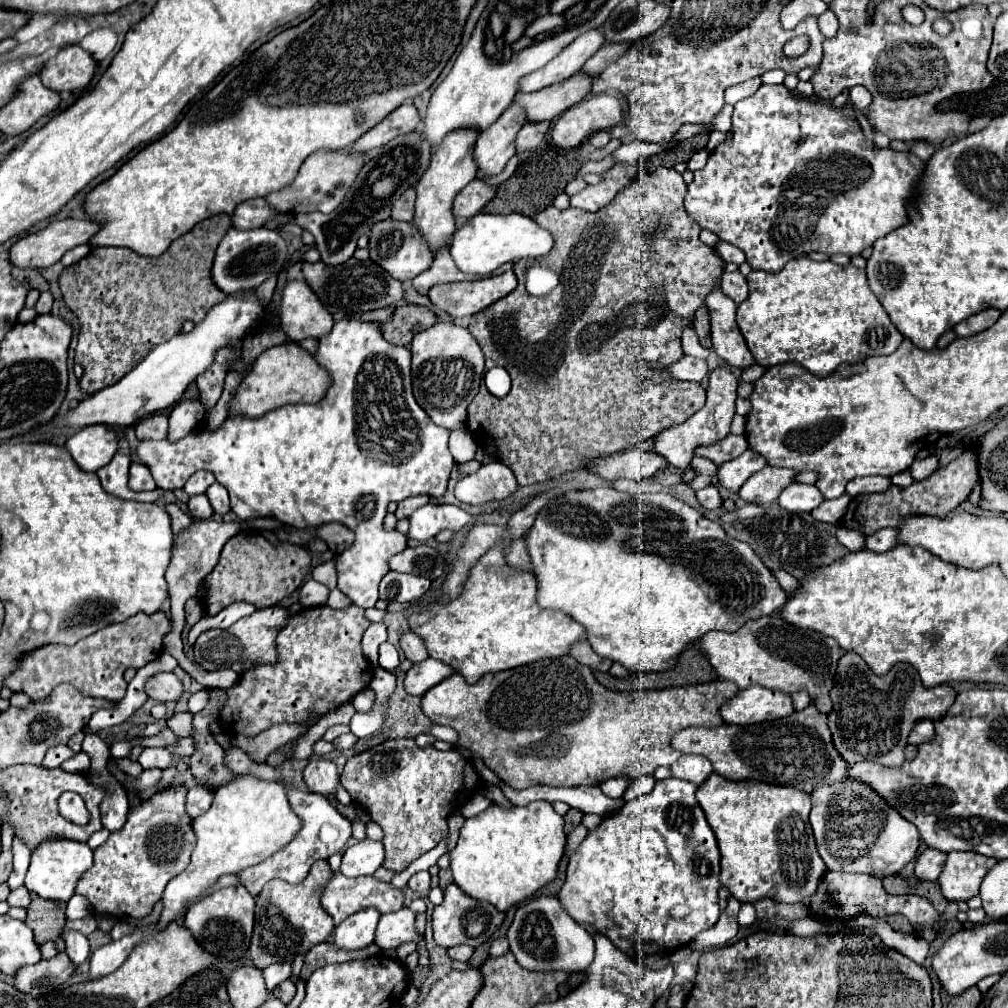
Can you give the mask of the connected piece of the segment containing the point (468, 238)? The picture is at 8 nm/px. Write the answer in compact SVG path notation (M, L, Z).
M479 213L471 221L467 221L459 231L455 231L451 239L451 257L461 271L485 277L485 275L491 275L497 267L501 267L507 261L515 263L527 257L543 257L553 249L553 245L555 245L553 235L547 229L539 227L527 215Z

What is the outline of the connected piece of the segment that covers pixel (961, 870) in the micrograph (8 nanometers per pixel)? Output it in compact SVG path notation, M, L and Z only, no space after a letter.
M953 851L941 871L939 885L949 901L969 901L979 895L979 885L985 873L997 863L975 851Z

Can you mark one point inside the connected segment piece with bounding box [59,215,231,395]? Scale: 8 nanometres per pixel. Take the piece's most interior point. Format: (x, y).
(126, 303)

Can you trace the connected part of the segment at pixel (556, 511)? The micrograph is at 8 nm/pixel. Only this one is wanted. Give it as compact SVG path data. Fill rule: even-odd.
M599 487L599 489L583 489L583 491L567 491L557 499L551 499L539 513L529 529L529 535L525 535L529 559L533 565L533 575L537 579L537 601L541 607L547 609L559 609L569 613L577 623L581 623L587 629L587 639L591 647L601 653L603 657L611 661L623 663L629 671L665 671L673 665L673 657L679 655L687 645L695 639L699 639L703 633L711 629L723 629L723 631L737 631L743 627L749 619L759 619L765 615L771 615L779 611L781 605L787 601L787 593L781 589L773 573L763 565L759 555L745 543L729 537L723 527L707 517L703 517L699 511L689 507L687 503L671 497L669 493L651 493L651 495L629 495L621 493L613 487Z

